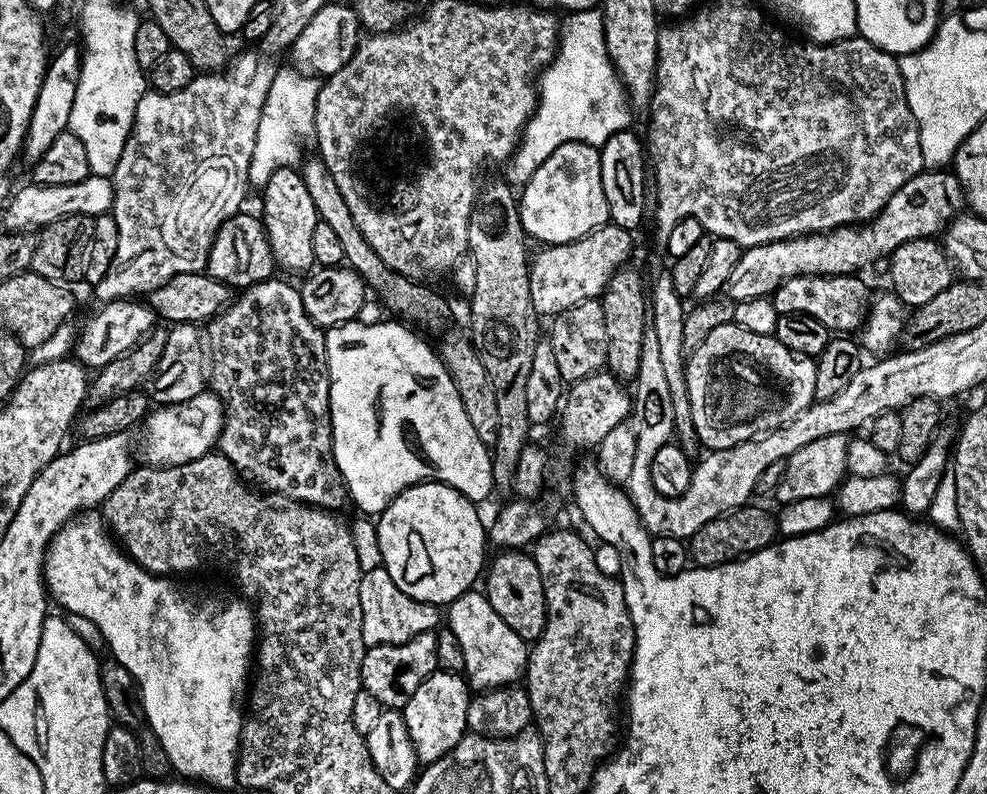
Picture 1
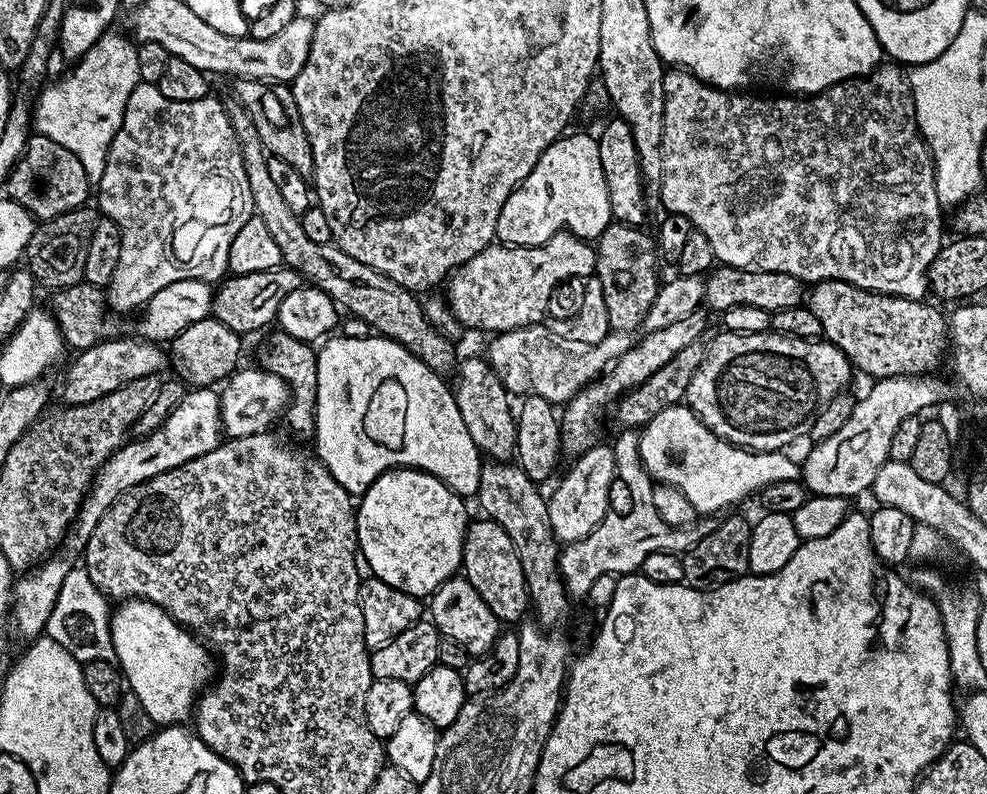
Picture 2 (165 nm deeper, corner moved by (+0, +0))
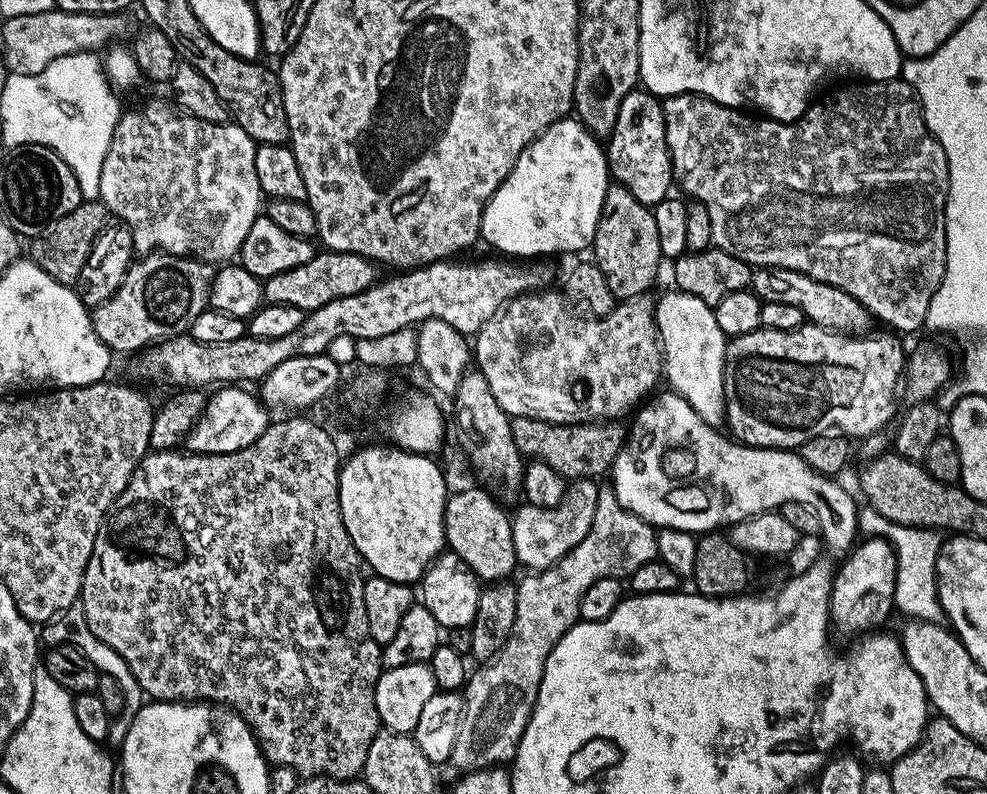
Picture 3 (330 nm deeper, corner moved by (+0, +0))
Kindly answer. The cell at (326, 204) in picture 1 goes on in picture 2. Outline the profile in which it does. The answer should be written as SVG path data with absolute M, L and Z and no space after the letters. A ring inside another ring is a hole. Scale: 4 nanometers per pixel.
M236 80L235 99L240 101L246 112L252 116L254 130L262 138L264 150L269 156L282 158L282 162L290 162L298 174L311 177L314 170L314 154L310 150L310 138L306 138L306 130L302 126L302 118L298 114L298 102L294 102L291 87L284 82L267 80Z

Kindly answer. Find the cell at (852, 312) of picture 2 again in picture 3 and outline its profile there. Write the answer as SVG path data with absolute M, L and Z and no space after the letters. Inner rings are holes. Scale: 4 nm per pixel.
M757 267L752 273L750 288L761 302L787 302L790 306L798 306L805 321L817 324L819 328L842 332L845 336L863 336L871 329L868 327L874 324L872 313L866 310L866 306L862 306L862 302L846 294L846 290L838 290L838 286L818 282L798 270Z

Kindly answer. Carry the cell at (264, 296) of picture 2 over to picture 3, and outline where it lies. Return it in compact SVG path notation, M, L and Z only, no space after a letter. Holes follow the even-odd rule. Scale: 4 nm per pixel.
M317 251L310 262L302 266L294 266L294 270L286 270L282 274L274 274L263 281L264 298L269 304L282 306L298 306L305 312L318 310L318 306L326 306L326 302L334 302L334 298L350 298L350 294L362 294L378 279L377 265L365 256L349 252Z

